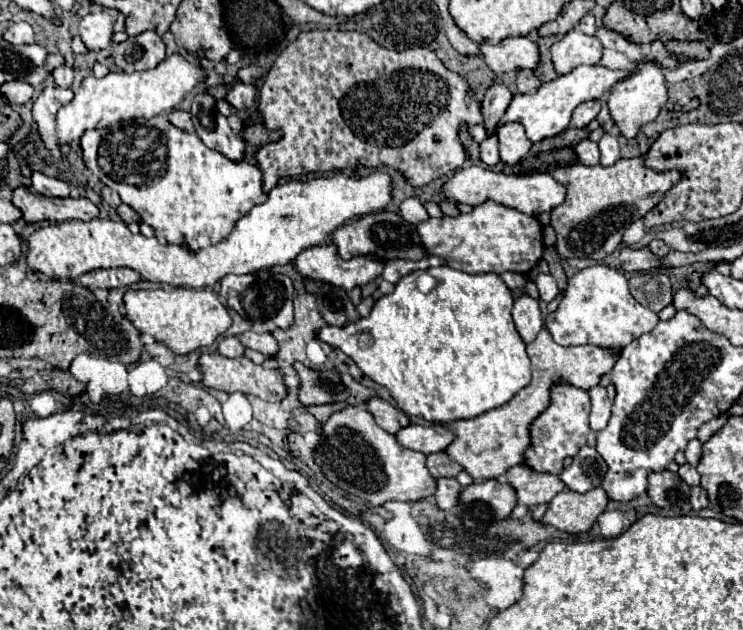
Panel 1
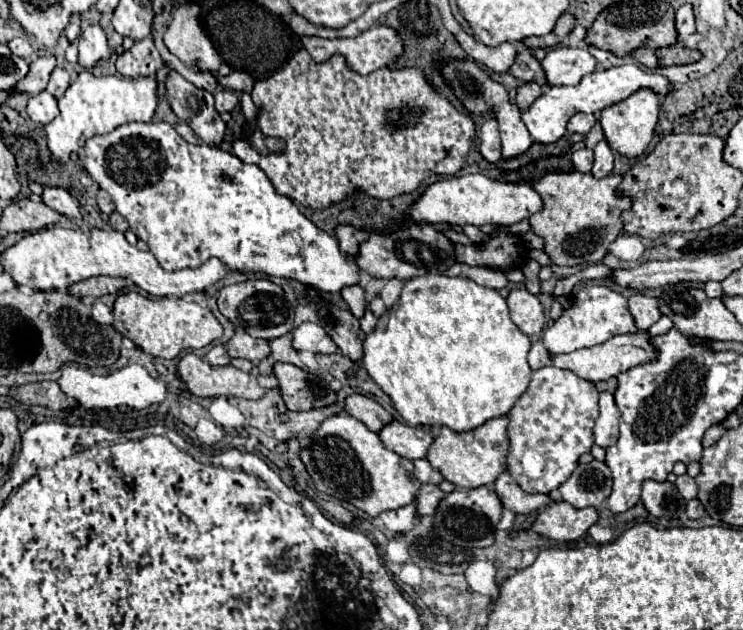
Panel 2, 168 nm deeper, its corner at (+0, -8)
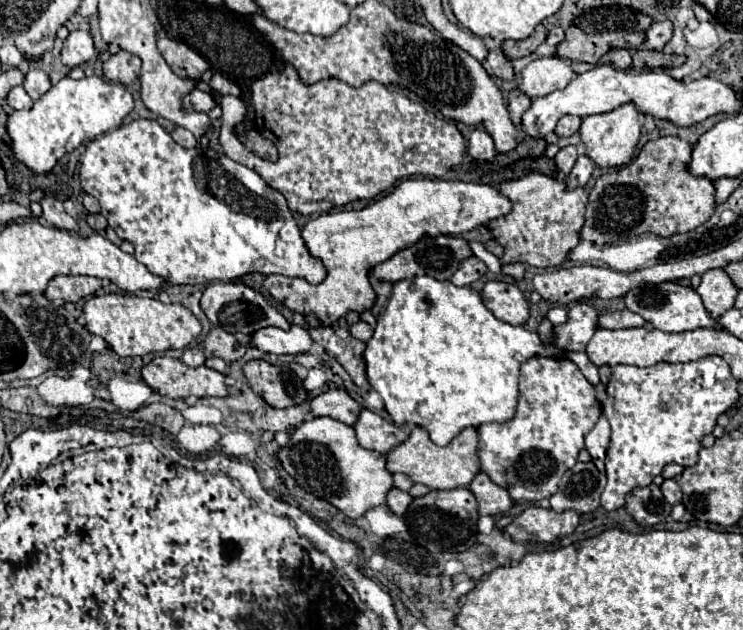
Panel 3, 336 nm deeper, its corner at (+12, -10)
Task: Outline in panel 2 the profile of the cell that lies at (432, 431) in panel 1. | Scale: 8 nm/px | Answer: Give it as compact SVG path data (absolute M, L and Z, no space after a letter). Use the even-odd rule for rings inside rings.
M390 421L378 433L384 447L406 459L422 459L428 453L434 437L424 427L412 427L400 421Z

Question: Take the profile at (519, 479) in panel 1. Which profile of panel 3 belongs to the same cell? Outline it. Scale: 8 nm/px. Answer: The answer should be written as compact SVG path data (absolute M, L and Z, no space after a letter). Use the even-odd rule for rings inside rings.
M478 473L474 477L474 481L470 483L470 491L478 499L480 515L502 517L502 515L506 515L514 507L514 501L508 495L508 491L504 487L496 485L486 473Z

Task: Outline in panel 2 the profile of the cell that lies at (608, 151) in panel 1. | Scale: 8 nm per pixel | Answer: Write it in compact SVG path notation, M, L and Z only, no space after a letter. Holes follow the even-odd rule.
M600 141L594 147L594 167L592 167L592 175L596 179L610 175L612 173L612 163L614 163L614 155L612 155L608 143L606 141Z

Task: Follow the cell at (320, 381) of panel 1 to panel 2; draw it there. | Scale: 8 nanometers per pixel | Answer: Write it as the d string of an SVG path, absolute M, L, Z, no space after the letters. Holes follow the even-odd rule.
M276 363L274 375L280 381L282 399L290 411L308 411L332 405L336 401L336 393L324 379L296 365Z

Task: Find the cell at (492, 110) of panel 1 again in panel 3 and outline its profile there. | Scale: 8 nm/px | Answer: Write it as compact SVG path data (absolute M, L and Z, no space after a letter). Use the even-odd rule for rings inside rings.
M474 129L468 139L468 153L478 161L490 161L496 155L492 137L484 129Z

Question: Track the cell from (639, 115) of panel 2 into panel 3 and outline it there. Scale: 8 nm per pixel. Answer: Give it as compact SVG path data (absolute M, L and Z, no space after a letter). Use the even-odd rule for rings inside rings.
M624 103L614 111L590 115L582 119L580 137L586 143L586 155L600 167L622 167L634 157L634 149L640 139L638 109L634 103Z

